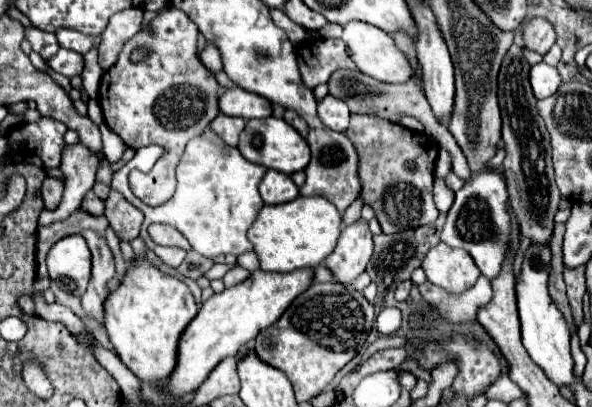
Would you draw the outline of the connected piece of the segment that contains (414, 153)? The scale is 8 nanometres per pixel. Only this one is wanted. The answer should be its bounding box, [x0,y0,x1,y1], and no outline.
[347,114,439,234]

